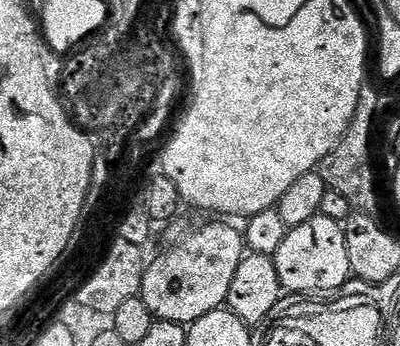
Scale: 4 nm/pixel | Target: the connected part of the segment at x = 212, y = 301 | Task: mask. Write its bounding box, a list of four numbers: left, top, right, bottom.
[140,224,247,327]

